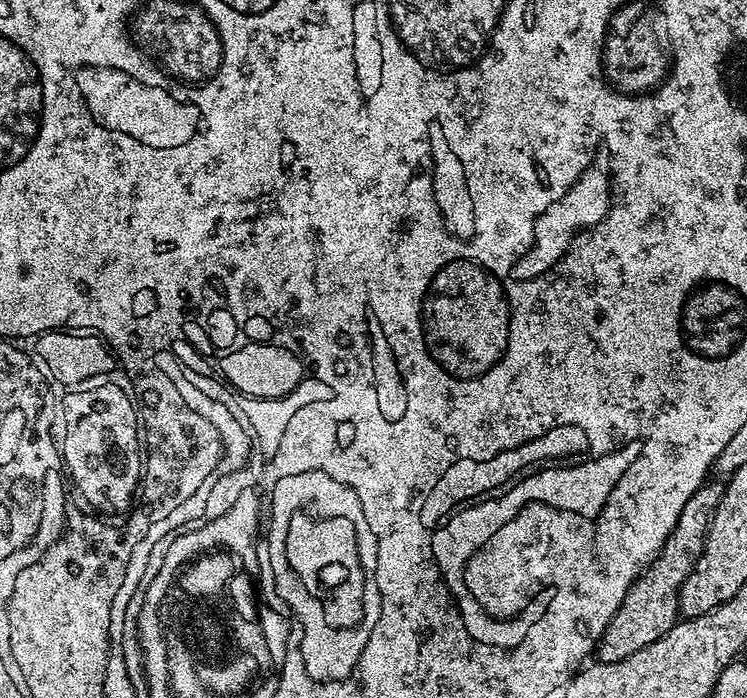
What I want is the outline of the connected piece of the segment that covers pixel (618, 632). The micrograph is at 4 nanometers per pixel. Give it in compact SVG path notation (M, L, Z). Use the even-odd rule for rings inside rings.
M712 483L701 484L700 489L690 498L690 502L686 502L674 530L668 535L652 563L640 573L640 577L622 598L622 604L618 606L614 618L610 618L599 644L596 645L595 655L599 663L622 662L622 658L638 654L638 650L650 646L650 642L658 642L658 638L665 636L672 625L677 623L678 589L698 562L704 549L704 538L708 533L712 512L724 497L724 484Z

